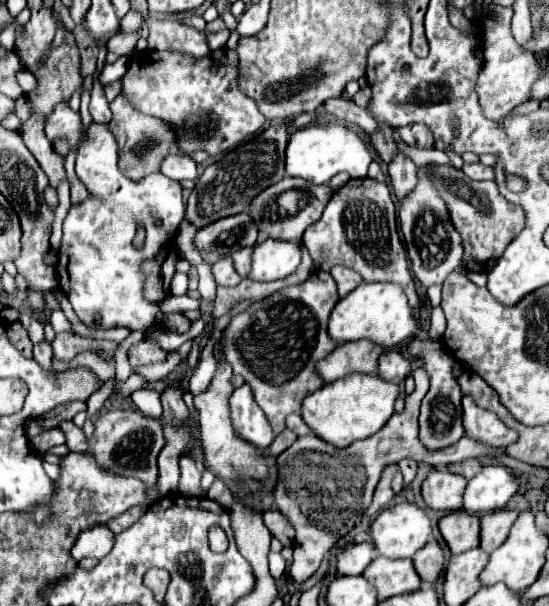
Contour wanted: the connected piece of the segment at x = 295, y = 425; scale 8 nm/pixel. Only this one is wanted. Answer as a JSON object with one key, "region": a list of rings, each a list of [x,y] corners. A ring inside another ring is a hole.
{"region":[[[289,415],[289,417],[287,417],[287,427],[289,427],[293,433],[297,433],[299,437],[311,433],[311,429],[307,427],[307,423],[303,421],[301,415]]]}

